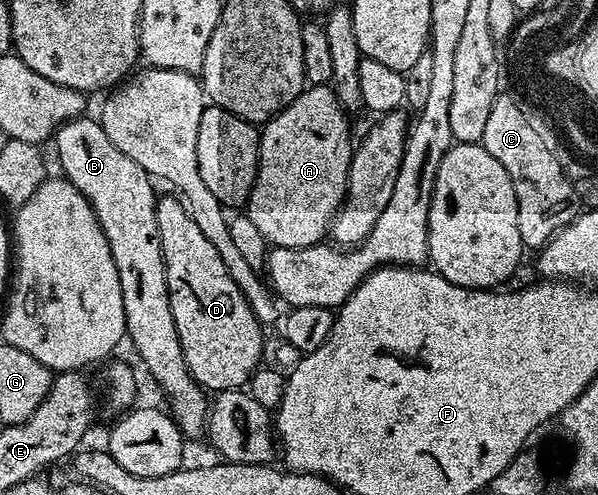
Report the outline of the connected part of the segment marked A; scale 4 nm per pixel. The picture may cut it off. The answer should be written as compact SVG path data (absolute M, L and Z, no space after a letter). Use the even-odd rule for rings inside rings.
M315 84L302 89L299 96L272 119L267 120L258 138L258 177L250 191L244 212L260 230L267 245L275 248L307 248L327 239L338 207L346 198L350 159L355 145L350 144L350 120L347 109L338 101L333 87Z

